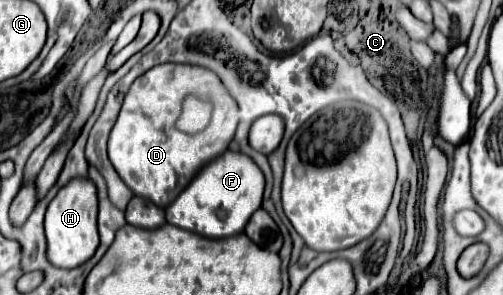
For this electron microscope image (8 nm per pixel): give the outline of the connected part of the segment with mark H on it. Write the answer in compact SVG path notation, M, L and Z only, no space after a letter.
M72 179L58 195L50 201L46 209L44 229L46 229L46 251L48 261L60 269L74 269L86 263L98 247L98 229L96 229L98 199L96 187L90 179Z

